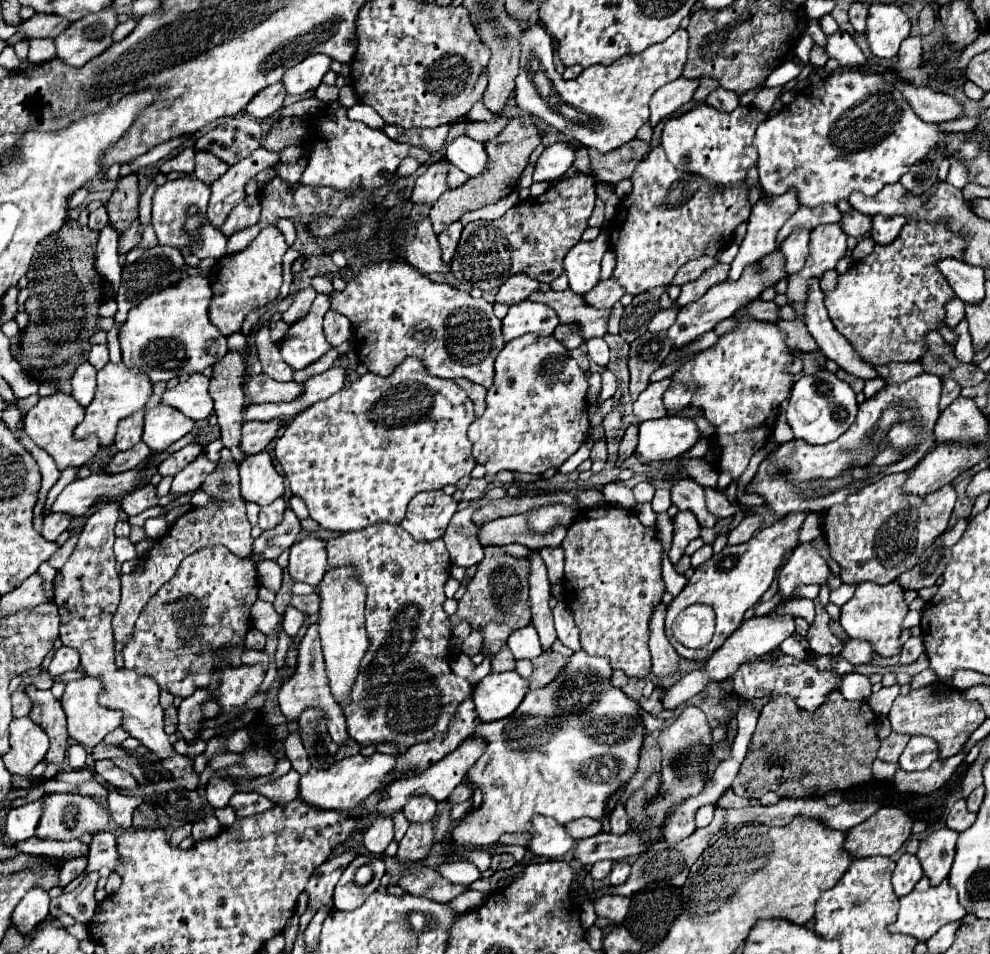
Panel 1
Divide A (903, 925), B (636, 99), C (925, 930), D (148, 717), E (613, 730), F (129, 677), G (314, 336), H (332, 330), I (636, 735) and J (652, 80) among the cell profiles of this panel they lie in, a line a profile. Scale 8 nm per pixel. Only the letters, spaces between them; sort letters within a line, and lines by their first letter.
A C
B J
D F
E I
G
H

